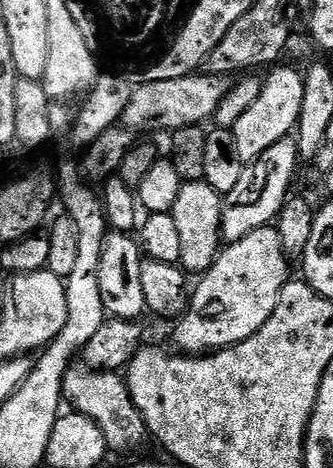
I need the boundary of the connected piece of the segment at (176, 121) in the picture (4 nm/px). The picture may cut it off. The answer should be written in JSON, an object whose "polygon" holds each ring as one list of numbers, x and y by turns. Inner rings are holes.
{"polygon":[[197,72,190,76,182,76,182,80,154,80,153,82,141,81,140,87,132,90,131,100,124,109,123,125,133,132,139,130,168,130,175,132,186,128,187,126,198,126,215,119,218,112,218,106,230,89,230,82,227,77,219,74,210,74,207,72]]}

